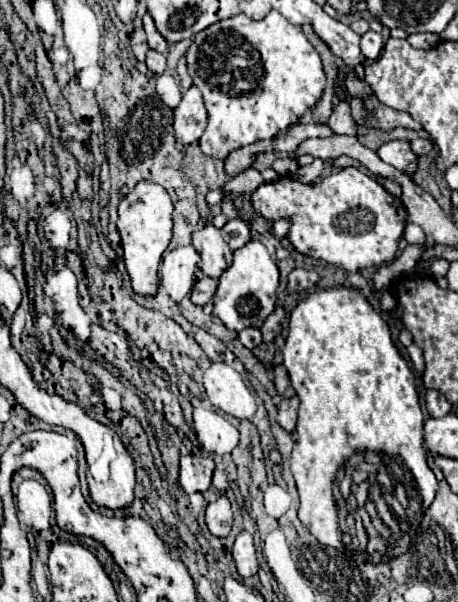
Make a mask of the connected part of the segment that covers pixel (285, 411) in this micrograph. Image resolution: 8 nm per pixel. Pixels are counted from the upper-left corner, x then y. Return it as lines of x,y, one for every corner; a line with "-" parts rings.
299,397
283,399
281,405
279,405
277,423
279,423
285,431
293,431
293,429
295,429
295,423
297,423
297,411
299,411

